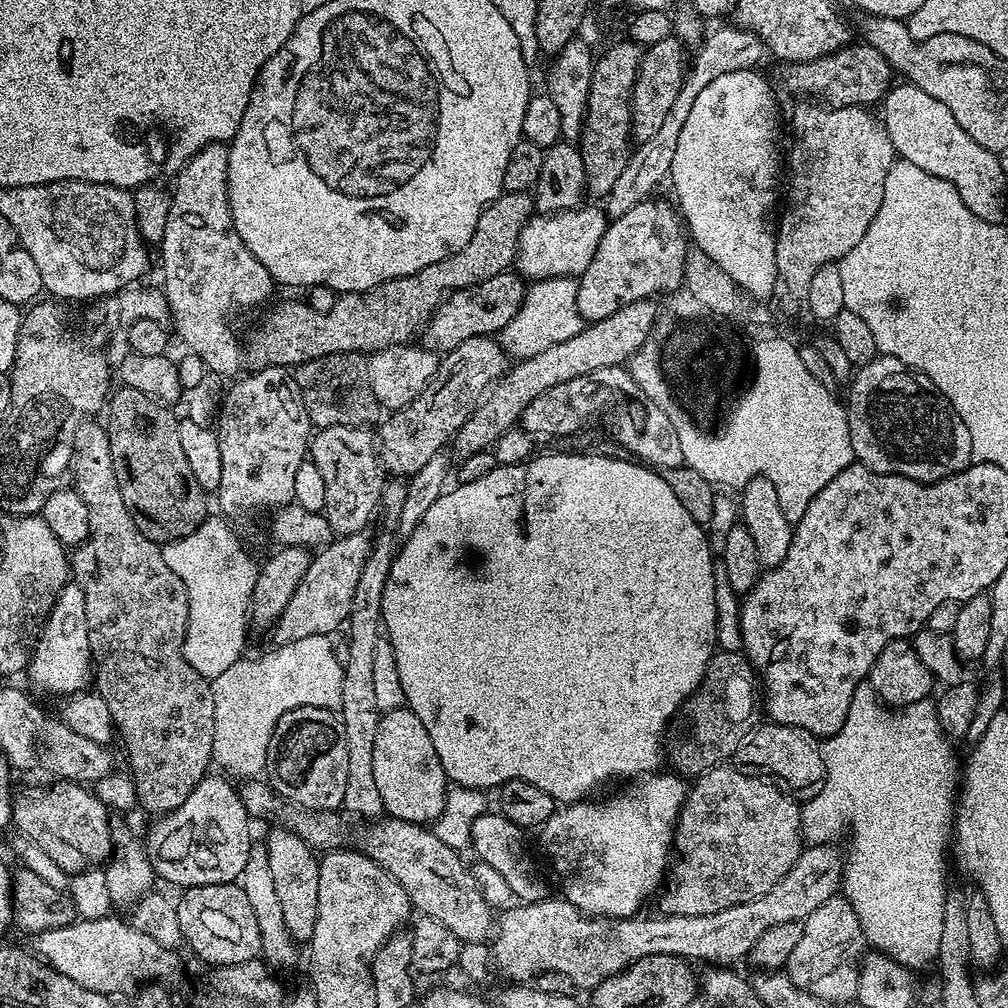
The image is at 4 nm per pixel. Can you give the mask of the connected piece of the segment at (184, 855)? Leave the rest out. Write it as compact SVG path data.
M205 775L204 779L199 780L186 798L186 802L159 817L155 821L156 825L148 832L146 851L148 860L152 863L153 873L159 879L161 876L168 884L181 884L181 889L184 890L200 888L204 884L231 884L239 881L254 843L252 828L248 825L250 823L248 811L233 781L223 775L220 775L221 777L212 775Z

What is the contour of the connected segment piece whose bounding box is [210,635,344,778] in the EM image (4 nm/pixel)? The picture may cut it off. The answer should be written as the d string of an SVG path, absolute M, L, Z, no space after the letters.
M331 635L298 638L298 642L279 645L277 652L261 660L236 660L228 670L210 680L214 694L215 767L225 768L220 770L232 778L259 777L269 761L274 726L278 726L278 718L284 712L302 706L339 709L344 665L341 657L336 657L332 639Z

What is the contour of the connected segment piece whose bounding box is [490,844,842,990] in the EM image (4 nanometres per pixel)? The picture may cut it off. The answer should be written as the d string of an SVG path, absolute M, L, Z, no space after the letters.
M827 844L808 846L801 851L798 862L764 896L738 906L730 906L721 912L705 916L666 916L657 915L657 920L629 918L621 921L605 922L600 918L585 916L566 899L545 898L533 904L517 903L499 913L494 924L494 935L490 940L491 963L495 971L501 972L508 982L532 982L543 972L566 974L575 982L577 989L597 988L606 978L617 976L619 972L631 967L638 960L645 960L654 954L683 956L689 962L705 960L708 966L736 966L740 959L751 953L754 942L762 938L770 926L782 926L782 922L802 922L822 902L837 895L842 888L842 856L835 852L835 847Z

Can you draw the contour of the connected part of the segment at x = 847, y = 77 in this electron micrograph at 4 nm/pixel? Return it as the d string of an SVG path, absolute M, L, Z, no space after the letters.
M853 42L828 56L791 65L787 70L789 86L794 91L801 92L804 95L801 97L819 98L825 105L833 108L879 105L894 84L890 62L886 62L886 58L882 58L882 54L874 50L874 46L863 42Z

